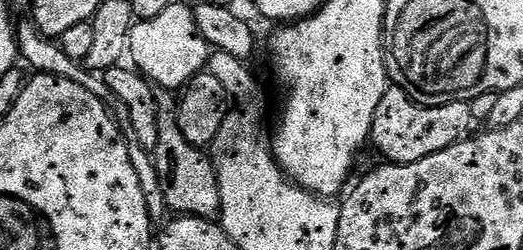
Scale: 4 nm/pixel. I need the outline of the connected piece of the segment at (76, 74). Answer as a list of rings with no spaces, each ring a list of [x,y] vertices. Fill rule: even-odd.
[[[24,19],[21,25],[19,22],[17,28],[17,52],[21,60],[23,62],[26,60],[33,68],[33,72],[58,75],[60,78],[67,78],[72,83],[76,83],[80,87],[85,87],[86,91],[90,92],[90,94],[94,95],[98,100],[103,101],[107,108],[111,110],[112,116],[117,121],[117,125],[127,143],[131,167],[137,172],[138,181],[142,186],[142,193],[146,198],[148,214],[151,215],[151,219],[154,223],[163,222],[165,220],[164,215],[166,214],[167,216],[168,208],[166,206],[165,195],[163,194],[157,169],[154,166],[153,156],[149,153],[149,150],[144,149],[142,145],[138,143],[137,135],[135,135],[133,124],[130,121],[130,111],[128,111],[126,105],[110,91],[110,87],[105,83],[103,76],[88,69],[88,67],[84,66],[81,62],[70,59],[65,52],[61,51],[59,44],[56,44],[47,37],[42,37],[35,25],[28,19]]]

